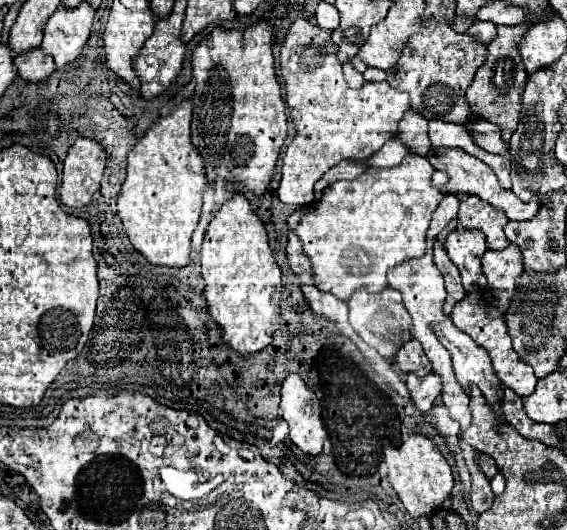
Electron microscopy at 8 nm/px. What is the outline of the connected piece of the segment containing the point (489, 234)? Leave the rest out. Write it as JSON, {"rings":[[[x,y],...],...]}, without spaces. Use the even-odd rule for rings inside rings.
{"rings":[[[470,196],[460,204],[458,220],[468,230],[480,230],[486,236],[490,250],[504,250],[510,242],[504,236],[504,226],[508,222],[506,214],[488,202],[482,202],[478,196]]]}

